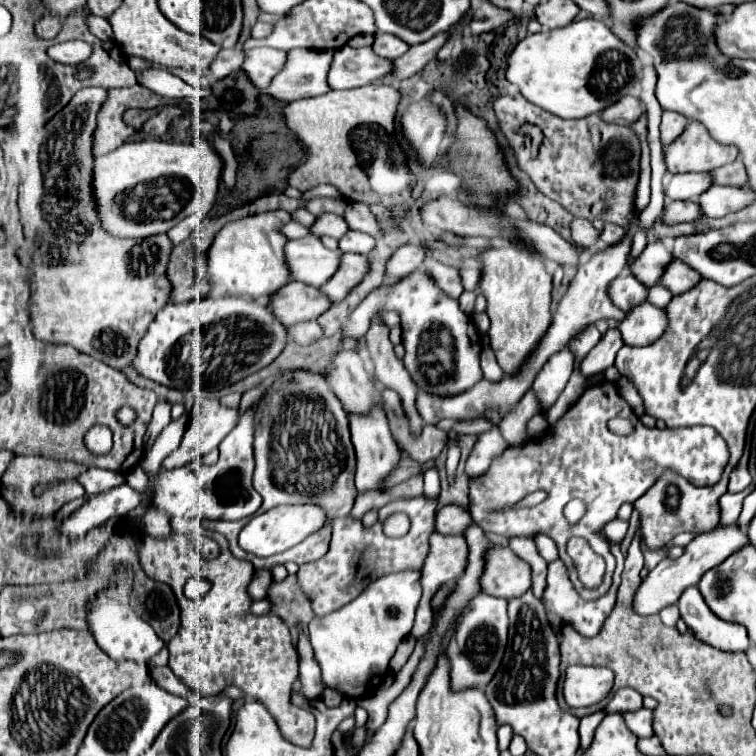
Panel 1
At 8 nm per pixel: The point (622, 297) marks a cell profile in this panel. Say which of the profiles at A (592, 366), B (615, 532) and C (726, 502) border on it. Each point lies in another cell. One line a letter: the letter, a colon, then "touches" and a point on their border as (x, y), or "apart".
A: apart
B: apart
C: apart

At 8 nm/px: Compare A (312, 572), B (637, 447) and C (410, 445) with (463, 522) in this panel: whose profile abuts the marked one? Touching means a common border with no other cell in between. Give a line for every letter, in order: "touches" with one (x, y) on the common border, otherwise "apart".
A: touches (434, 521)
B: touches (471, 515)
C: apart

